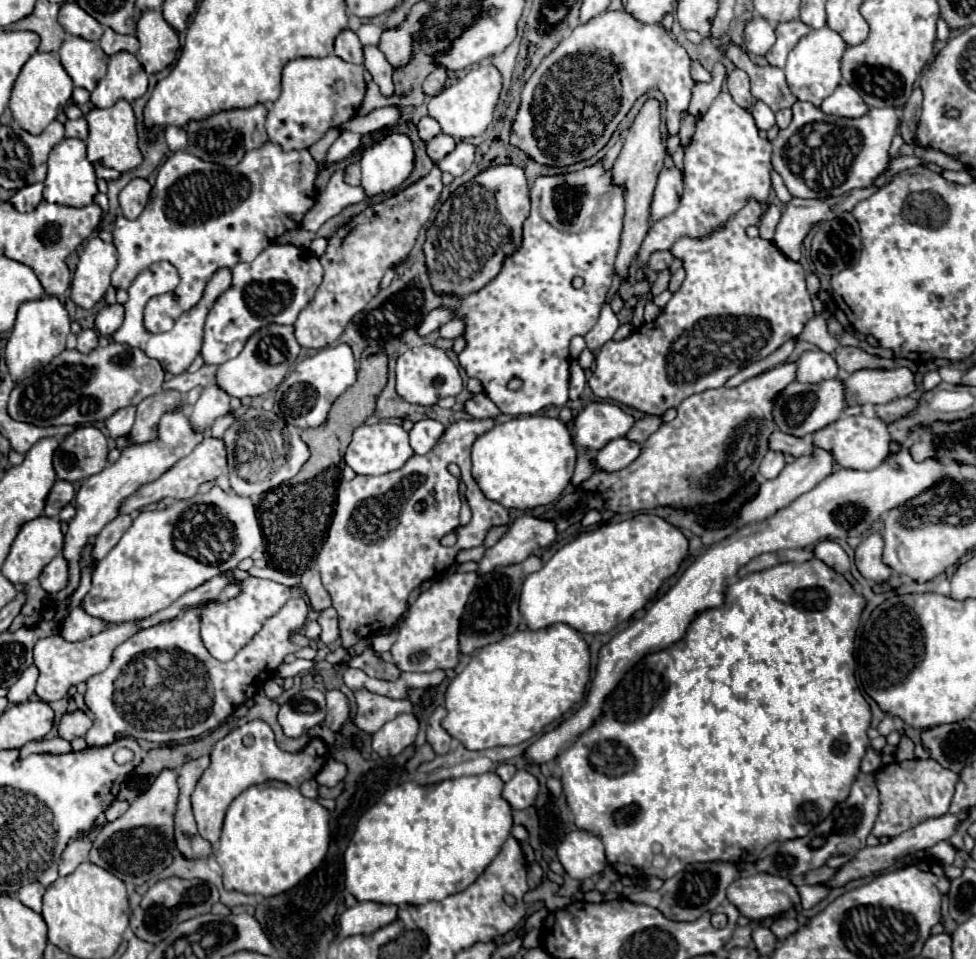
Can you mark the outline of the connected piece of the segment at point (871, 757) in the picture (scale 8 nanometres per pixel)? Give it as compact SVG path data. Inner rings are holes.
M868 748L866 750L866 756L862 760L862 772L876 772L880 766L882 766L880 752L874 750L874 748Z

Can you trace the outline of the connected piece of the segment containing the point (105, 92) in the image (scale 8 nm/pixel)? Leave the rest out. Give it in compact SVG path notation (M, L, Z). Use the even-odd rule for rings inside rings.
M118 52L108 62L106 76L92 90L92 104L96 108L110 108L120 98L132 102L144 96L148 88L148 76L130 52Z

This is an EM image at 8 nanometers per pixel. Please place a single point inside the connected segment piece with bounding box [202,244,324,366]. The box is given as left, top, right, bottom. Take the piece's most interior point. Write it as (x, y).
(274, 288)

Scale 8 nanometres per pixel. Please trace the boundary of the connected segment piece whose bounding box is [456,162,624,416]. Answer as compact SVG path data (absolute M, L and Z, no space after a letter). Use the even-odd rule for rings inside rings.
M598 162L596 166L588 166L580 172L568 174L564 178L538 178L532 186L530 192L530 200L532 200L532 212L530 218L524 224L524 240L518 252L514 252L514 256L506 258L506 264L502 266L500 274L480 292L474 292L470 296L466 296L462 300L460 310L456 310L464 320L466 320L466 332L464 338L468 342L466 350L458 356L460 366L466 370L466 374L470 378L478 378L484 386L486 396L500 408L502 414L510 414L510 416L526 416L526 414L536 414L538 410L546 408L546 406L566 406L568 402L568 380L570 380L570 354L568 354L568 344L574 336L584 336L586 332L592 330L592 326L598 320L600 308L606 302L606 294L610 290L610 284L614 280L614 258L618 252L618 242L620 242L620 232L622 232L622 204L624 204L624 196L622 196L622 188L614 188L612 180L610 180L610 172L602 170L602 162ZM572 278L584 278L584 286L582 288L572 288ZM516 378L520 380L520 388L518 390L510 390L508 382Z

